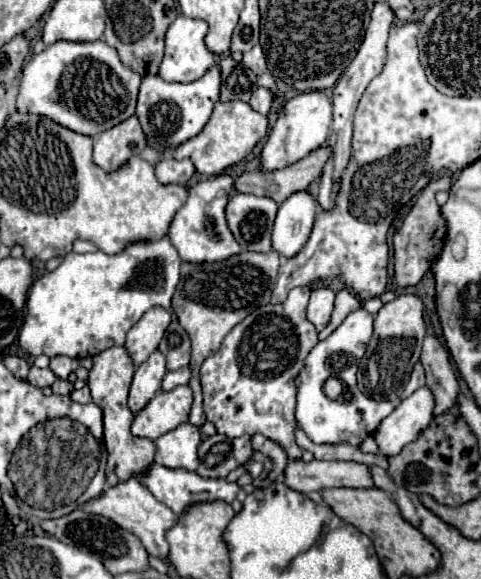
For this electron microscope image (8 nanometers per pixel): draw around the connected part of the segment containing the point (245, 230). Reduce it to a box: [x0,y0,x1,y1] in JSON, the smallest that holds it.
[226,194,278,252]

